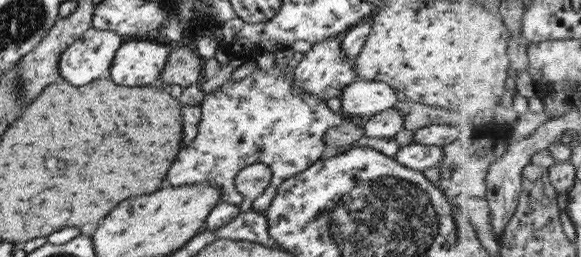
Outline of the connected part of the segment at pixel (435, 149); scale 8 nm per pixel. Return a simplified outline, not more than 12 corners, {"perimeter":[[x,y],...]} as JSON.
{"perimeter":[[408,144],[393,159],[421,172],[442,161],[436,145]]}

